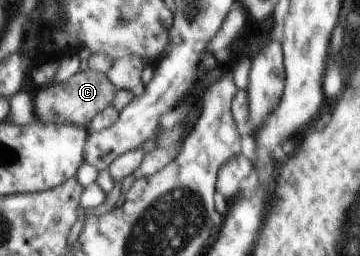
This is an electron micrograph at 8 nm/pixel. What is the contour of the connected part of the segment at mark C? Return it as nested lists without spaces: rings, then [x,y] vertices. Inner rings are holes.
[[[92,69],[77,72],[69,80],[48,86],[36,94],[36,116],[38,121],[52,124],[70,124],[85,127],[98,114],[112,105],[117,88],[104,72]]]

